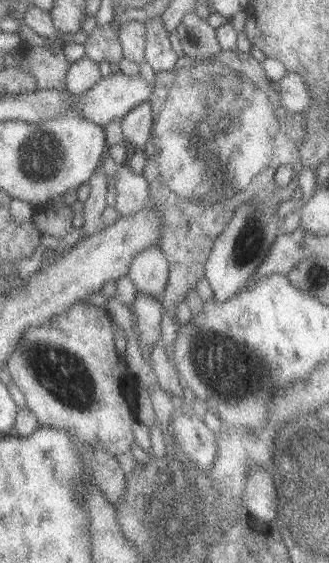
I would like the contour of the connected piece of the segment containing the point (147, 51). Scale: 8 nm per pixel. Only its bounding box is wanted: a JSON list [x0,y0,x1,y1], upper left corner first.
[142,16,177,72]

